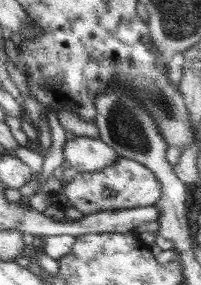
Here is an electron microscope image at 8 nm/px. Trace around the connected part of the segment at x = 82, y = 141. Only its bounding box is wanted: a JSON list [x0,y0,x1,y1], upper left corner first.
[63,137,118,173]

